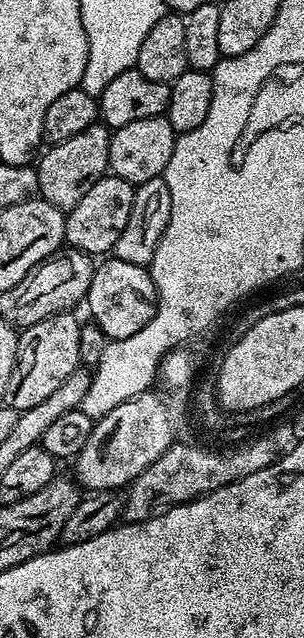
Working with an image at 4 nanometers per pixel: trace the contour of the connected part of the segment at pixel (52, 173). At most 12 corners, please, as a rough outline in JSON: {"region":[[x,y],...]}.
{"region":[[97,123],[49,144],[34,165],[39,196],[73,209],[109,172]]}

